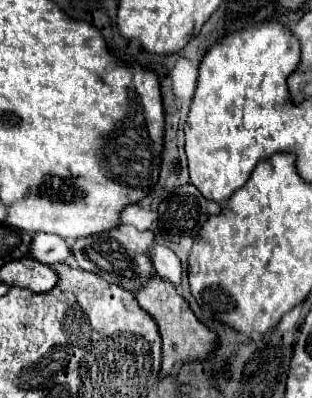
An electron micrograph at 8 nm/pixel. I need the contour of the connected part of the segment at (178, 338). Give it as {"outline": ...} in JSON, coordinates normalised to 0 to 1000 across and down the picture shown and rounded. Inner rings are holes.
{"outline":[[[519,698],[481,704],[481,714],[436,739],[442,764],[500,804],[519,844],[519,912],[510,937],[510,955],[551,937],[551,925],[564,915],[596,915],[596,910],[628,910],[628,905],[667,905],[679,884],[699,869],[699,839],[679,834],[667,819],[654,819],[622,784],[596,769],[583,744],[564,734],[551,714],[532,714]]]}

